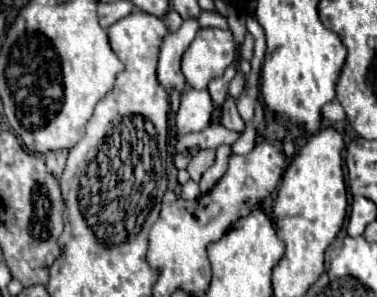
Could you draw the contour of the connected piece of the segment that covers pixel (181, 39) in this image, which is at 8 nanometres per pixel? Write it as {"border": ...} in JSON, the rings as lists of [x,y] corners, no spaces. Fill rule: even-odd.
{"border":[[[188,18],[176,32],[168,32],[160,46],[160,60],[158,60],[158,80],[164,88],[178,88],[184,90],[184,76],[180,70],[180,60],[190,42],[194,40],[200,24],[196,18]]]}

